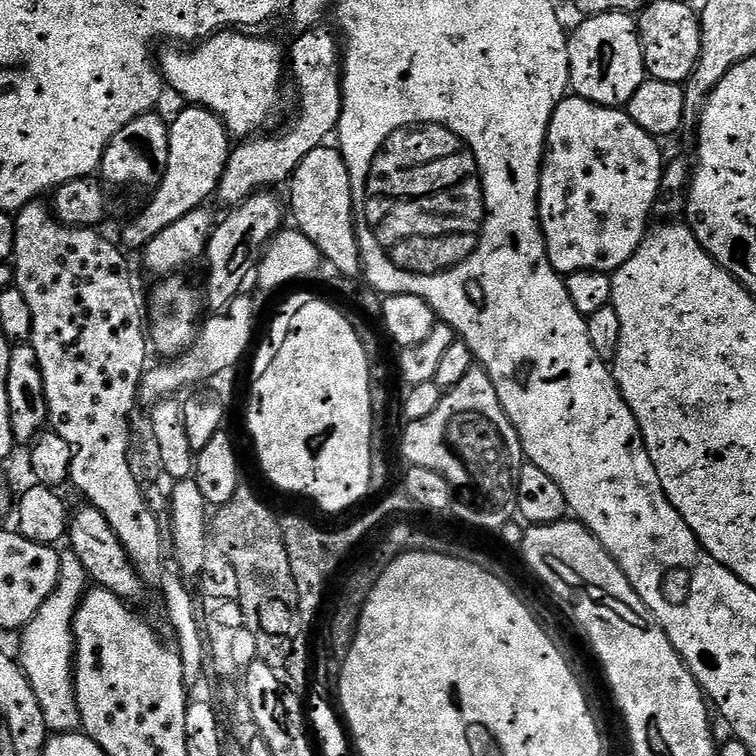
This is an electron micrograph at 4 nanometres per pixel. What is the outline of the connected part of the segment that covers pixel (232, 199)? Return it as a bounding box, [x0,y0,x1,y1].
[218,26,344,206]

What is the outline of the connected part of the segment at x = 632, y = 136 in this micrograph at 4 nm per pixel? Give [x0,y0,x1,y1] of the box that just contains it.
[540,94,666,274]

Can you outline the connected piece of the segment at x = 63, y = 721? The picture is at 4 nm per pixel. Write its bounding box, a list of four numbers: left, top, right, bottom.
[18,551,90,734]

